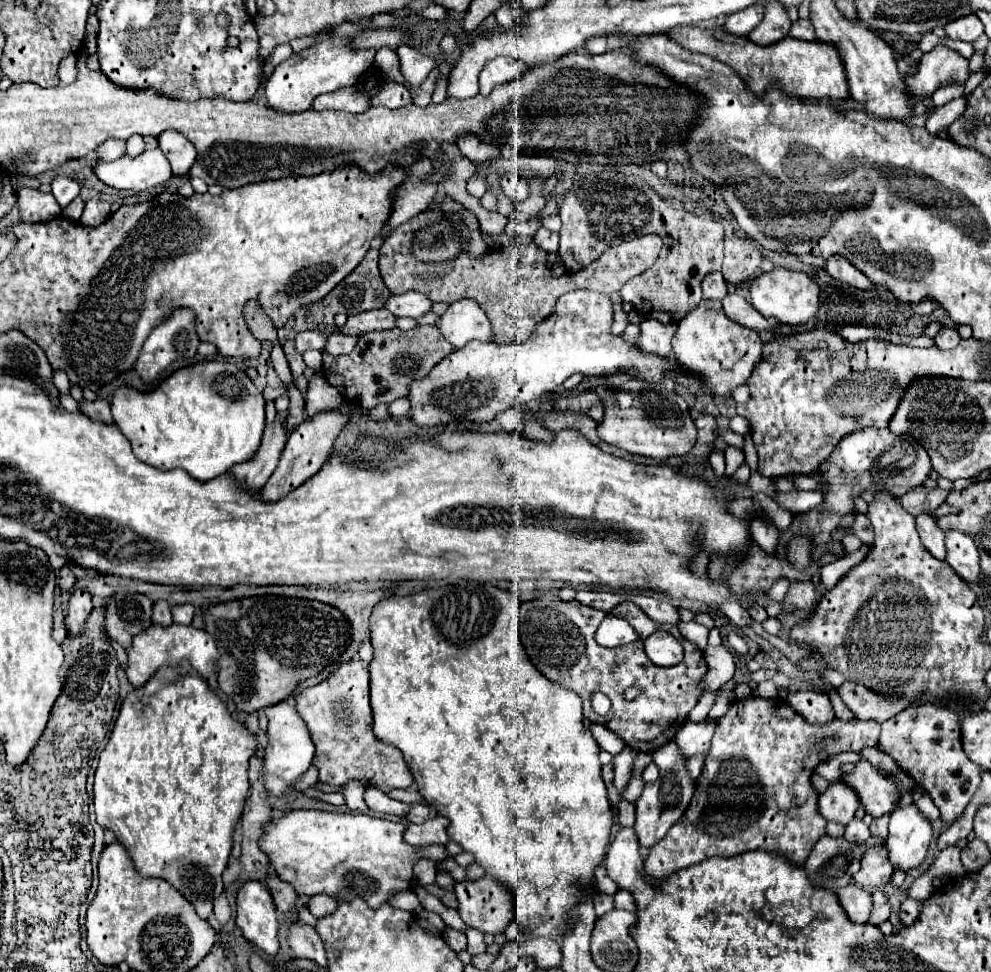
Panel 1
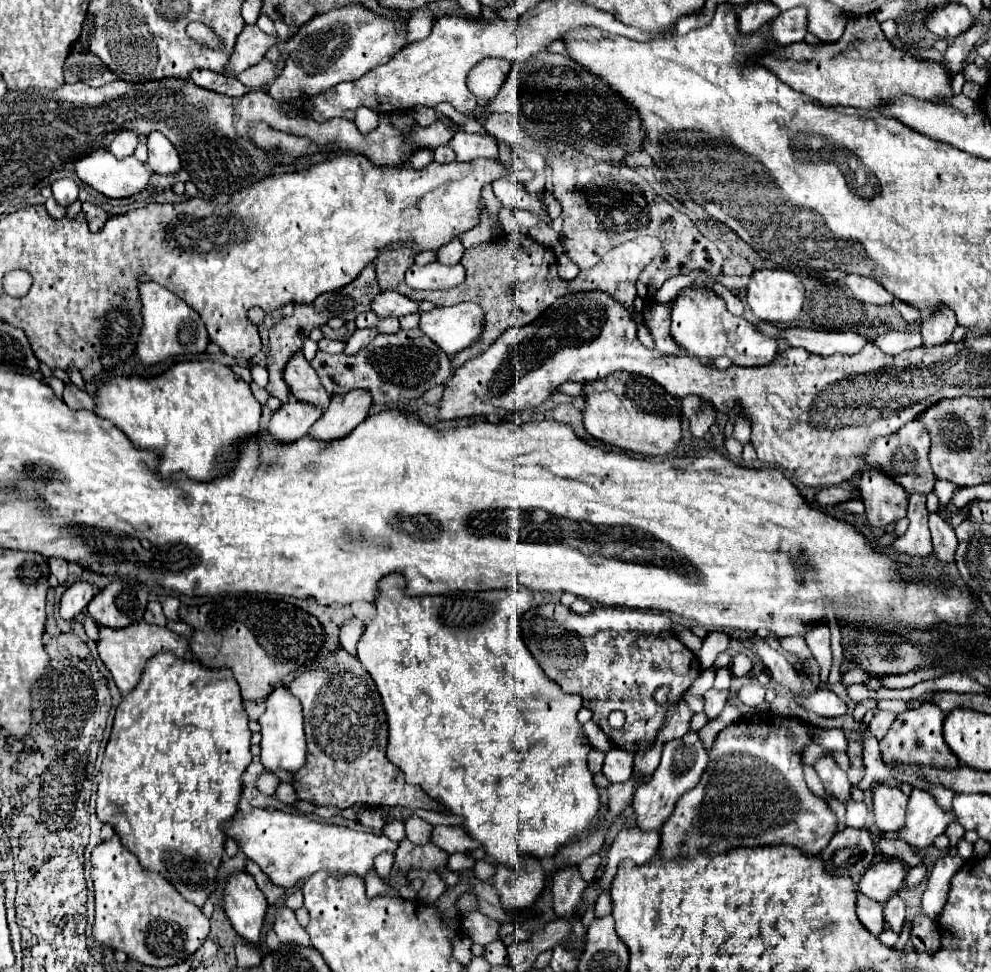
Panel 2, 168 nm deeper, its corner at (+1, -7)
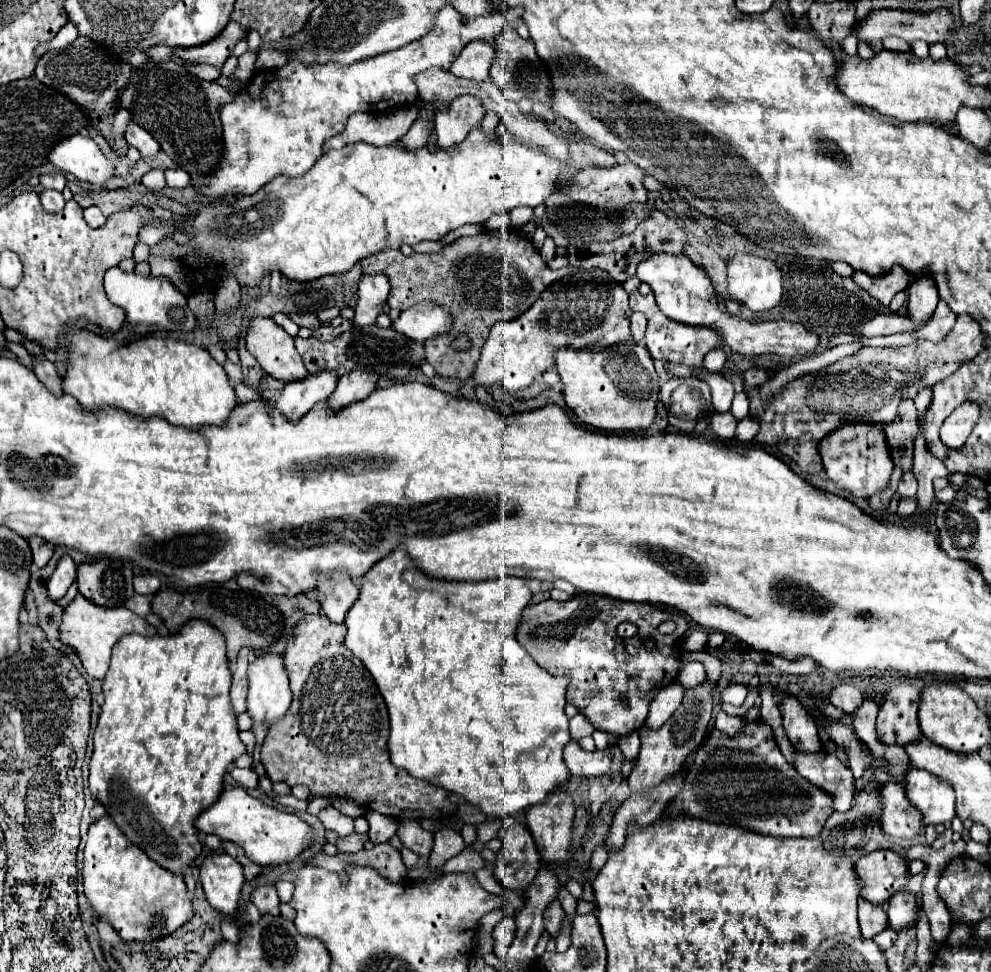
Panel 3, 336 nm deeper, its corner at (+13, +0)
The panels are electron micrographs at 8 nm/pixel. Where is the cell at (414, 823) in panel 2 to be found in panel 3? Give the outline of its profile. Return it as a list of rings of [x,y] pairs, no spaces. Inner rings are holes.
[[[413,819],[401,821],[397,835],[401,837],[401,843],[407,849],[411,849],[413,853],[417,853],[421,857],[427,857],[431,853],[433,835],[429,831],[425,831],[417,821],[413,821]]]

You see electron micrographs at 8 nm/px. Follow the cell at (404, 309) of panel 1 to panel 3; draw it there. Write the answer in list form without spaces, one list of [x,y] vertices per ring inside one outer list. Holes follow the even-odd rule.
[[[363,273],[361,283],[357,285],[357,309],[355,309],[355,327],[369,327],[375,323],[377,315],[383,311],[385,301],[389,297],[389,279],[385,273],[367,275]]]

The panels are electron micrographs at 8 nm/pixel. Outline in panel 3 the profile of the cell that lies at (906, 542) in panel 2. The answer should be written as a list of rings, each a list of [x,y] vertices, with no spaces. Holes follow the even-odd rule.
[[[905,471],[901,481],[899,481],[899,497],[913,497],[917,493],[917,479],[913,471]]]

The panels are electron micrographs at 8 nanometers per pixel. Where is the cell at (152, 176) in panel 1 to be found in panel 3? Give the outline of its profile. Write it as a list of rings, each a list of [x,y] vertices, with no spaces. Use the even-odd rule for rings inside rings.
[[[71,135],[65,143],[57,143],[57,147],[49,151],[47,161],[63,173],[71,173],[79,181],[87,181],[91,185],[103,185],[113,177],[111,163],[99,151],[95,141],[85,135]]]

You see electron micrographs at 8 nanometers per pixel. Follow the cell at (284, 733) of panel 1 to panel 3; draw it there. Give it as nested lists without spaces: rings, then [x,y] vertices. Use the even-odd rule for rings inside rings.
[[[263,653],[255,655],[249,663],[249,697],[247,697],[247,711],[253,715],[253,721],[267,721],[273,725],[275,719],[283,717],[291,705],[291,691],[289,691],[289,675],[285,671],[283,655]]]

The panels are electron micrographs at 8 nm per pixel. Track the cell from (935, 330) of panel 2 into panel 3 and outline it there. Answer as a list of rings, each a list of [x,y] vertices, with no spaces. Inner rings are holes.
[[[925,275],[925,279],[917,279],[917,283],[911,281],[907,311],[915,323],[925,325],[931,319],[937,301],[939,295],[937,295],[937,287],[933,287],[933,275]]]

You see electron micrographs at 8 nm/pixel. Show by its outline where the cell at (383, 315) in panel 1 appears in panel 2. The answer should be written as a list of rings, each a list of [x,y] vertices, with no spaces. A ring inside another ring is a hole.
[[[347,322],[347,324],[341,326],[339,330],[333,330],[333,328],[329,328],[329,326],[323,326],[321,330],[323,330],[323,334],[325,334],[327,338],[331,338],[331,340],[339,340],[339,342],[345,342],[345,340],[355,332],[355,322]]]

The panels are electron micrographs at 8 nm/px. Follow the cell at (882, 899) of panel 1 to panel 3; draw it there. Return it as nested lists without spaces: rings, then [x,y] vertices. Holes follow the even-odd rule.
[[[905,891],[895,893],[885,903],[885,911],[889,915],[889,927],[895,931],[909,929],[919,921],[919,917],[915,913],[915,895],[905,893]]]

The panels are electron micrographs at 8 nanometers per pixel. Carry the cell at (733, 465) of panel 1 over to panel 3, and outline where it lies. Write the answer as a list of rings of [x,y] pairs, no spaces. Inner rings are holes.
[[[715,411],[715,413],[711,415],[709,425],[711,425],[711,429],[713,429],[715,435],[719,435],[719,437],[725,439],[725,441],[729,441],[729,439],[733,439],[733,435],[735,435],[737,419],[733,417],[731,411],[727,411],[727,413],[717,413],[717,411]]]

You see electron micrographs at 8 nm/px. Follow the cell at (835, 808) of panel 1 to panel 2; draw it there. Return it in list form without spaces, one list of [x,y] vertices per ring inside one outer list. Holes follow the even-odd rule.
[[[821,758],[815,764],[815,770],[817,770],[829,798],[839,800],[841,804],[845,804],[851,798],[851,782],[849,782],[847,774],[841,768],[837,768],[837,764],[831,758]]]

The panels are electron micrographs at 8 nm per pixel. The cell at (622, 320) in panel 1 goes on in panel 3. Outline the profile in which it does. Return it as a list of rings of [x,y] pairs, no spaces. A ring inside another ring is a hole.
[[[483,231],[477,237],[461,237],[457,241],[453,241],[451,245],[443,247],[439,253],[423,253],[423,255],[401,255],[401,251],[397,249],[385,249],[379,251],[375,255],[369,255],[361,261],[363,273],[385,273],[391,281],[391,293],[387,299],[387,305],[391,309],[409,309],[409,305],[417,305],[423,301],[433,301],[441,307],[445,307],[453,319],[453,325],[447,333],[443,335],[435,335],[429,341],[423,343],[425,347],[425,357],[427,361],[435,367],[437,375],[441,377],[455,377],[455,379],[471,379],[477,359],[481,355],[481,347],[489,335],[489,329],[499,323],[499,321],[507,321],[507,319],[517,319],[517,315],[523,315],[535,301],[537,297],[555,281],[559,281],[561,277],[565,277],[569,273],[569,267],[553,271],[545,265],[545,261],[541,259],[539,251],[535,251],[533,243],[525,237],[521,237],[515,231]],[[459,333],[467,333],[473,341],[473,347],[469,351],[453,351],[451,349],[451,341],[459,335]]]

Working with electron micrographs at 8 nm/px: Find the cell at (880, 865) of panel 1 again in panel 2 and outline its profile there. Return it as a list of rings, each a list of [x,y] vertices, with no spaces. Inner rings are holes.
[[[881,860],[873,864],[859,880],[859,892],[871,900],[885,904],[889,896],[897,894],[905,878],[905,868],[899,860]]]

